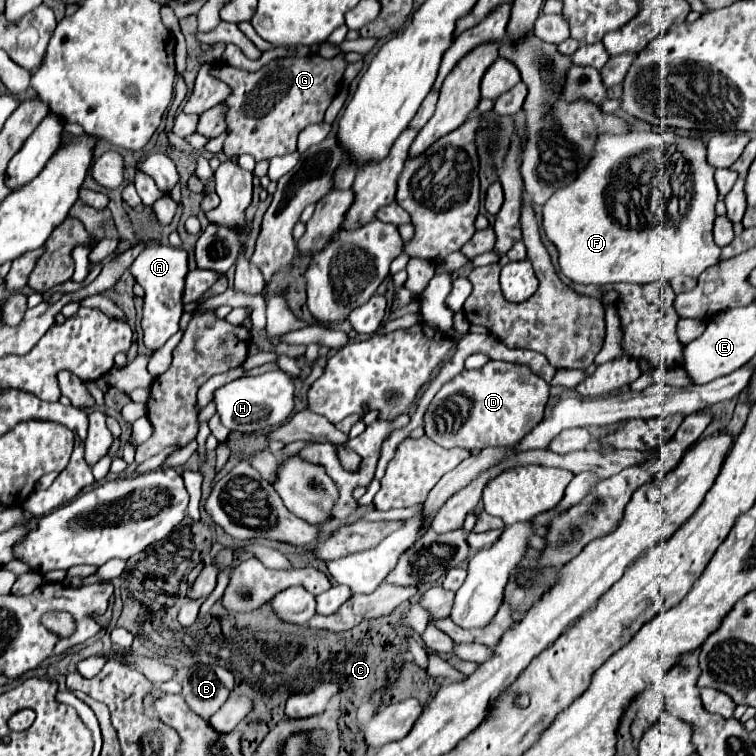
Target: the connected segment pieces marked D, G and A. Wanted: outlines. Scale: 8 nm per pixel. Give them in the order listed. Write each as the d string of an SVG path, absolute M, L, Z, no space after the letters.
M489 361L483 369L455 375L439 389L423 415L425 435L441 447L463 447L469 451L509 447L543 419L547 399L547 381L537 377L527 365Z
M311 53L311 55L307 55L307 57L275 59L275 61L271 61L269 65L265 65L263 69L259 69L257 73L249 73L249 71L243 71L243 69L231 67L231 65L213 65L213 67L211 67L211 71L209 71L209 73L211 73L211 77L215 77L215 79L219 79L219 81L223 81L223 83L227 83L227 85L229 85L229 89L231 89L231 95L223 101L223 103L225 103L225 107L227 107L227 111L225 111L227 139L225 139L225 143L223 143L223 153L225 153L229 159L235 159L235 157L239 157L239 155L243 155L243 153L249 153L249 155L253 155L253 157L255 157L255 161L273 159L273 157L277 157L277 155L293 153L293 151L297 149L297 135L299 135L299 133L301 133L307 125L311 125L311 123L321 123L321 121L323 121L325 109L329 107L329 103L333 101L333 97L335 97L335 95L337 95L337 91L339 91L339 83L341 83L341 75L343 75L345 67L347 67L347 63L345 63L345 59L343 59L343 55L341 55L341 53L339 53L335 59L323 59L323 57L319 57L317 53Z
M145 245L145 249L137 255L131 265L131 275L135 283L139 283L145 291L143 304L143 345L153 353L165 345L165 341L179 331L179 319L183 315L183 285L187 275L187 251L175 249L169 245Z

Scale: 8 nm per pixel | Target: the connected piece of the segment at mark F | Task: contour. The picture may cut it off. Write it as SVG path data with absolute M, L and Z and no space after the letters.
M631 131L623 135L599 135L595 141L595 153L591 161L587 163L587 169L579 173L579 177L569 183L567 187L553 193L551 199L543 205L543 231L545 237L557 247L559 253L559 267L561 273L579 285L607 285L607 283L653 283L653 281L671 281L677 275L687 277L699 277L707 267L719 263L721 249L715 245L713 239L713 225L717 217L715 205L717 203L717 187L713 181L715 169L707 163L707 151L705 143L701 139L693 137L679 137L673 133L645 133L645 131Z

